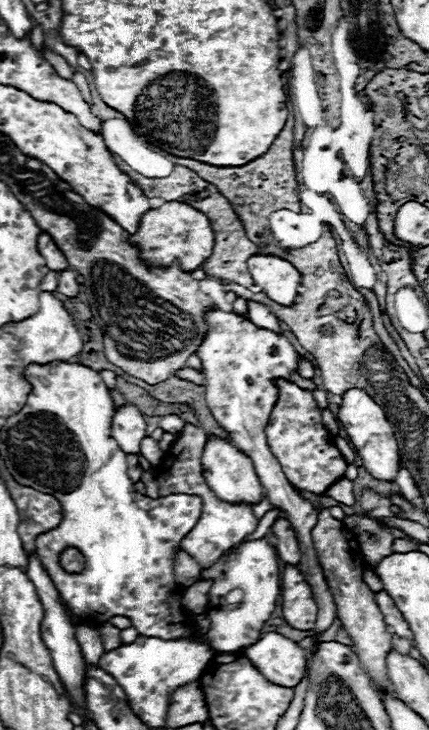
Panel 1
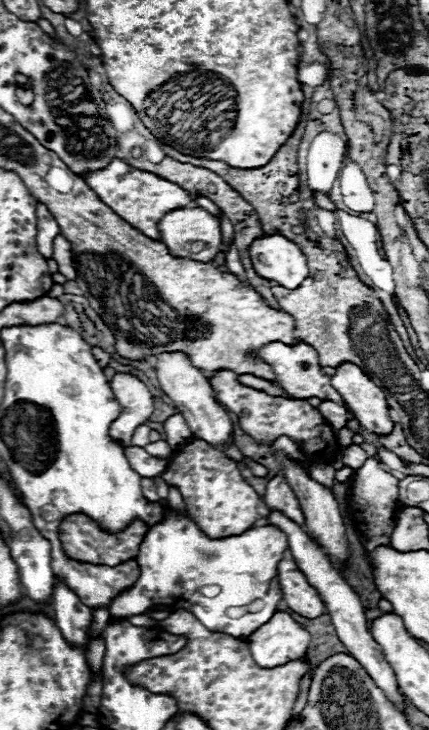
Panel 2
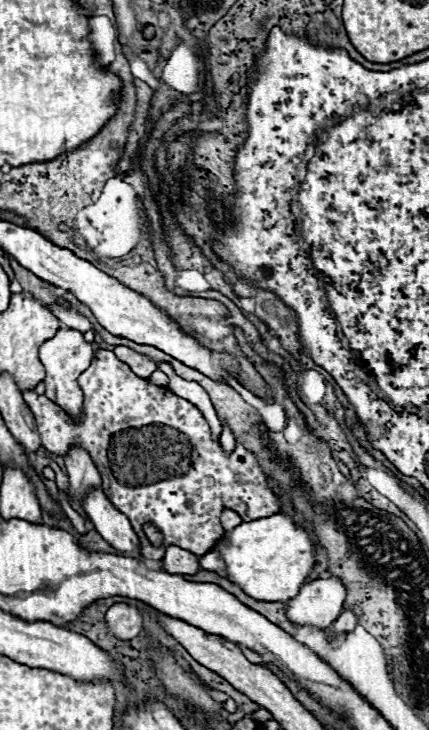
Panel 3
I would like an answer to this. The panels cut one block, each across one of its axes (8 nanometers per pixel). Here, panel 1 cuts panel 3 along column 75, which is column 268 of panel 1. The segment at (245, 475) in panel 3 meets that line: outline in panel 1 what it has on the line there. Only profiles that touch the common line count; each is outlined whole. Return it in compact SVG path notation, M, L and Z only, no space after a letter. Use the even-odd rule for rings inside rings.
M280 382L280 398L272 408L270 420L266 426L268 446L296 488L320 496L344 476L346 460L336 448L334 436L322 424L322 412L310 390L302 390L292 382Z

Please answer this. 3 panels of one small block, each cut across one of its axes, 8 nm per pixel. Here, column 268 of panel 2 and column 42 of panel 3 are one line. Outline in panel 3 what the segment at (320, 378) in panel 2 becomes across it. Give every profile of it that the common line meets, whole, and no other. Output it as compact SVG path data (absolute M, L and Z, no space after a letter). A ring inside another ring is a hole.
M58 330L54 338L46 340L40 346L40 362L44 364L46 370L46 396L62 406L70 416L78 416L82 412L82 390L78 386L78 376L84 372L84 368L90 366L92 362L92 346L84 340L84 334L78 330Z

